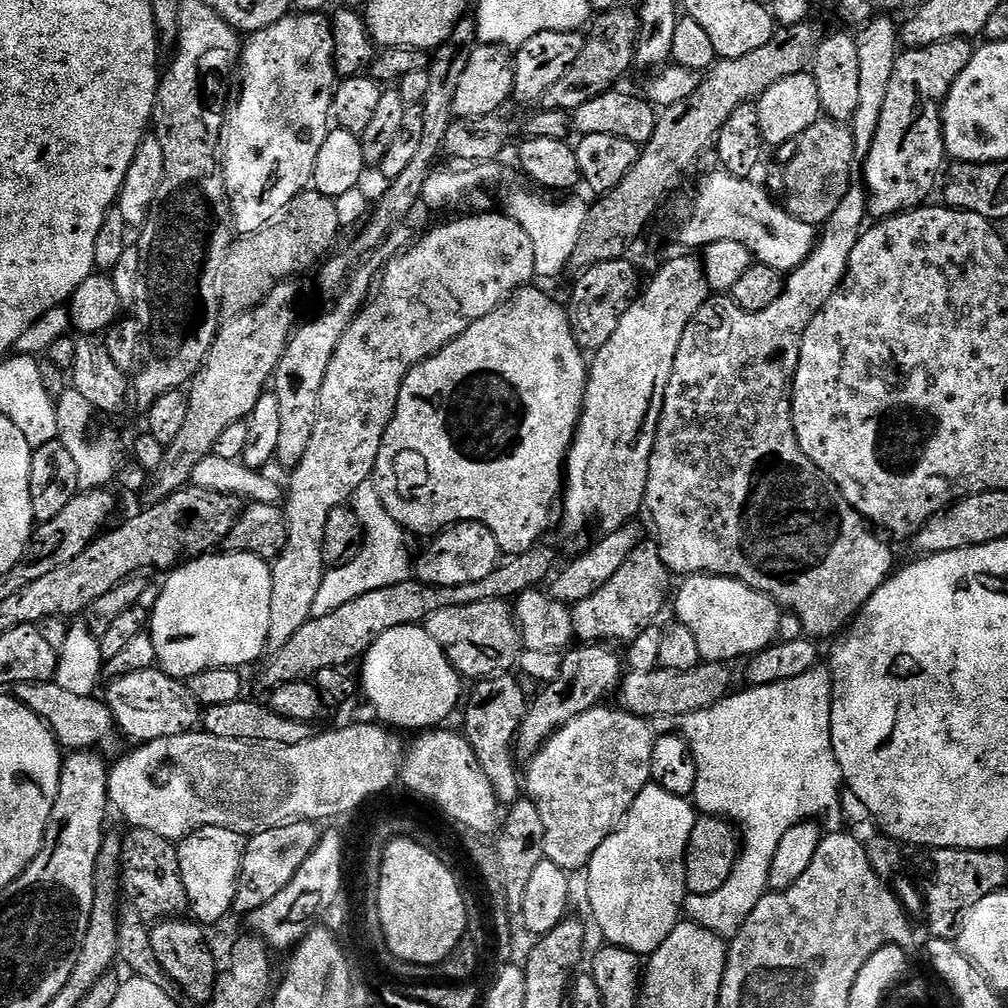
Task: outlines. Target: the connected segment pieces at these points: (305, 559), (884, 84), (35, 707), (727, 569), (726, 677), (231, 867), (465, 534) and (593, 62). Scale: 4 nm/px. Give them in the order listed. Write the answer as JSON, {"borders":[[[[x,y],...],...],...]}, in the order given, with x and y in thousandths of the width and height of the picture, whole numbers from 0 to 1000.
{"borders":[[[[496,208],[480,210],[477,214],[460,214],[457,218],[448,218],[445,222],[437,222],[434,226],[427,227],[414,242],[413,239],[406,241],[400,250],[390,254],[381,263],[371,283],[371,289],[365,295],[365,301],[358,306],[349,322],[339,330],[337,336],[333,339],[333,344],[329,347],[329,354],[325,357],[325,362],[319,375],[319,383],[317,384],[312,431],[308,431],[308,438],[304,438],[304,446],[300,450],[297,462],[289,465],[288,472],[290,472],[290,477],[284,480],[284,495],[281,497],[280,507],[286,533],[284,534],[284,542],[273,552],[268,560],[270,580],[268,581],[268,611],[266,613],[266,631],[264,634],[267,644],[273,645],[284,641],[284,637],[288,637],[288,633],[292,633],[292,629],[296,629],[296,625],[300,625],[302,618],[311,612],[312,592],[315,588],[316,579],[319,577],[323,566],[323,561],[319,554],[319,534],[323,526],[323,514],[327,514],[327,506],[344,501],[348,497],[350,490],[356,484],[360,484],[366,479],[369,467],[373,461],[373,455],[375,454],[377,439],[383,431],[385,421],[389,418],[389,412],[393,406],[393,396],[403,371],[410,363],[418,361],[423,355],[430,353],[435,347],[438,347],[450,335],[457,333],[466,323],[470,323],[470,319],[482,315],[482,312],[486,312],[492,305],[500,301],[513,286],[527,283],[531,274],[530,244],[526,244],[526,235],[523,234],[522,228],[518,228],[518,224],[514,224],[514,220],[510,220]]],[[[881,14],[868,16],[847,36],[851,50],[851,93],[843,126],[849,146],[849,159],[853,161],[861,156],[861,150],[867,141],[867,133],[871,129],[871,117],[875,117],[875,101],[879,101],[879,89],[887,73],[887,62],[895,48],[891,24],[885,20],[888,19]]],[[[54,677],[46,679],[17,679],[14,683],[14,690],[29,705],[33,706],[40,715],[48,719],[52,731],[61,743],[72,746],[98,743],[98,738],[103,738],[111,729],[116,729],[115,713],[111,711],[102,693],[94,689],[82,690],[81,688],[69,688],[62,685]]],[[[853,185],[842,186],[835,200],[831,200],[831,208],[827,208],[827,212],[823,212],[823,216],[815,223],[812,241],[806,251],[800,256],[798,262],[781,271],[776,292],[765,304],[760,304],[760,308],[741,310],[733,306],[721,293],[710,292],[694,305],[692,312],[688,312],[688,315],[677,331],[677,337],[673,339],[667,370],[663,376],[663,382],[659,385],[659,402],[655,408],[655,418],[651,421],[651,438],[645,450],[641,486],[639,487],[638,507],[641,512],[643,508],[643,516],[647,519],[648,526],[651,527],[649,539],[654,544],[657,558],[662,562],[664,568],[671,570],[672,567],[675,573],[700,570],[719,571],[731,575],[762,591],[779,608],[789,610],[792,617],[795,618],[794,627],[802,633],[825,630],[828,632],[887,567],[885,548],[881,545],[880,540],[882,537],[872,536],[861,517],[833,493],[825,477],[810,465],[808,458],[804,458],[804,454],[800,454],[788,431],[784,396],[784,359],[790,358],[794,353],[794,340],[798,334],[798,328],[802,326],[804,319],[812,312],[812,308],[815,308],[818,300],[829,291],[829,287],[837,279],[841,256],[847,244],[853,239],[853,231],[858,225],[857,214],[859,215],[860,210],[861,196],[858,188]]],[[[696,657],[688,665],[661,665],[652,661],[644,667],[624,666],[614,680],[614,701],[630,710],[646,712],[648,710],[666,710],[674,712],[702,702],[723,689],[726,679],[726,667],[721,658],[703,659]]],[[[197,821],[178,834],[177,863],[181,869],[181,879],[187,888],[189,908],[199,918],[214,917],[230,905],[243,836],[243,830],[238,826],[223,821]]],[[[457,518],[434,527],[421,544],[421,549],[411,556],[411,571],[418,579],[458,581],[462,577],[478,577],[497,559],[496,543],[490,532],[477,520]]],[[[616,6],[606,8],[604,12],[594,13],[582,29],[573,58],[569,58],[562,73],[558,73],[558,77],[554,77],[554,81],[550,81],[550,85],[546,85],[542,93],[538,93],[534,100],[535,106],[539,109],[565,113],[573,105],[577,105],[577,101],[585,101],[585,97],[593,97],[593,93],[608,90],[614,84],[611,82],[623,70],[628,70],[631,38],[634,34],[635,17],[630,7]]]]}

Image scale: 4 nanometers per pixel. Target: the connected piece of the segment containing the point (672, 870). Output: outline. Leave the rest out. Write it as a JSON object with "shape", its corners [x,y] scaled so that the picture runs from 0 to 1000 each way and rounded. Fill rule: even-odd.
{"shape":[[[645,776],[633,788],[633,792],[629,792],[625,804],[613,820],[600,831],[597,839],[593,839],[581,862],[583,897],[604,938],[632,946],[646,946],[657,938],[662,929],[676,915],[681,892],[679,848],[681,835],[685,835],[685,823],[688,823],[691,812],[691,803],[680,791],[661,788],[661,784]]]}

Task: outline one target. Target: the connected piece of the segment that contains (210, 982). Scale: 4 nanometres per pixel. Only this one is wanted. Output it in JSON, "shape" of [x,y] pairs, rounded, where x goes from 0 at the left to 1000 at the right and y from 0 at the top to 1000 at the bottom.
{"shape":[[[172,911],[170,913],[158,914],[158,916],[148,924],[147,930],[149,931],[149,938],[153,938],[153,950],[157,950],[157,958],[171,971],[172,977],[174,977],[176,981],[179,979],[180,986],[183,987],[188,995],[206,998],[209,997],[210,994],[216,959],[214,960],[214,952],[210,949],[209,942],[201,937],[201,924],[203,925],[203,922],[189,912]]]}

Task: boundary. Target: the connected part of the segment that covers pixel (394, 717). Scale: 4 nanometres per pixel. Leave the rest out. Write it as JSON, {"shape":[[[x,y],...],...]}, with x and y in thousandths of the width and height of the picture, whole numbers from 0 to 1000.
{"shape":[[[416,619],[395,621],[391,625],[383,625],[383,629],[379,629],[379,633],[375,633],[365,642],[365,646],[359,652],[360,659],[361,664],[357,667],[357,675],[361,678],[361,690],[369,697],[369,702],[373,705],[372,713],[390,723],[432,723],[434,720],[439,719],[437,717],[451,704],[452,697],[454,697],[453,702],[457,697],[457,668],[449,663],[445,648],[437,643],[435,637],[431,637],[431,633],[427,633],[425,626]]]}

